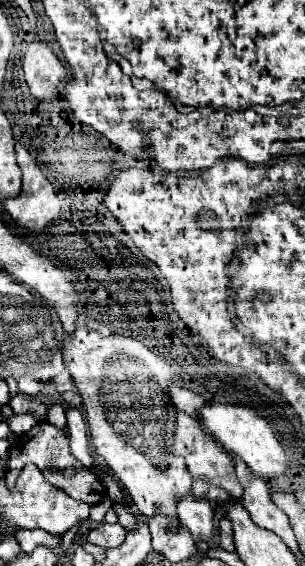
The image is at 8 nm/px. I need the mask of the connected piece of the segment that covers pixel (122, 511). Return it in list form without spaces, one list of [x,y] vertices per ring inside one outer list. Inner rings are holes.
[[[114,503],[113,509],[117,513],[118,522],[126,529],[133,530],[137,525],[136,517],[131,514],[121,503]]]

